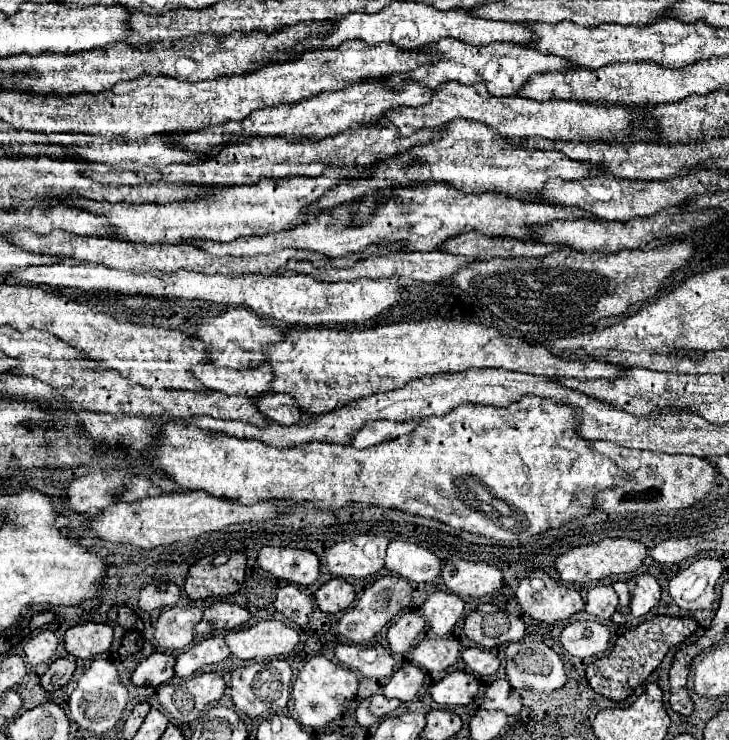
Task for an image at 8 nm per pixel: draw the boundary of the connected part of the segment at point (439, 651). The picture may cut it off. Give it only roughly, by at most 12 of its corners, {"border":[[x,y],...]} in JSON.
{"border":[[424,638],[412,662],[424,670],[446,670],[460,656],[454,638]]}

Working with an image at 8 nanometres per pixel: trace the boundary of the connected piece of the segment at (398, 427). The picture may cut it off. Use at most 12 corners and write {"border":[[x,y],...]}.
{"border":[[370,420],[350,440],[376,446],[412,432],[416,422]]}

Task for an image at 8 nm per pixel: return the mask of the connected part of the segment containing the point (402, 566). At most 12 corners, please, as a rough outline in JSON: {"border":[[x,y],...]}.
{"border":[[394,540],[386,568],[412,582],[438,578],[442,562],[424,546]]}

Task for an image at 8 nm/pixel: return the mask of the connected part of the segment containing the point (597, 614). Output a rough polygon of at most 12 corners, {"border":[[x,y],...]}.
{"border":[[594,586],[586,612],[608,622],[618,608],[612,586]]}

